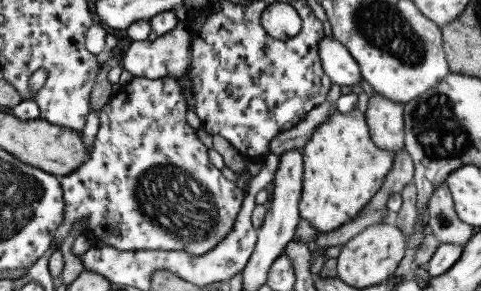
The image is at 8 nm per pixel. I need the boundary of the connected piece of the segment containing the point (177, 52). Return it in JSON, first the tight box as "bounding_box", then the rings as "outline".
{"bounding_box":[122,21,190,80],"outline":[[[178,21],[176,27],[167,34],[156,37],[152,42],[148,40],[132,41],[125,51],[124,56],[122,56],[122,68],[126,72],[130,72],[132,77],[156,80],[170,76],[170,78],[178,80],[179,77],[187,74],[190,37],[186,32],[186,25]]]}

